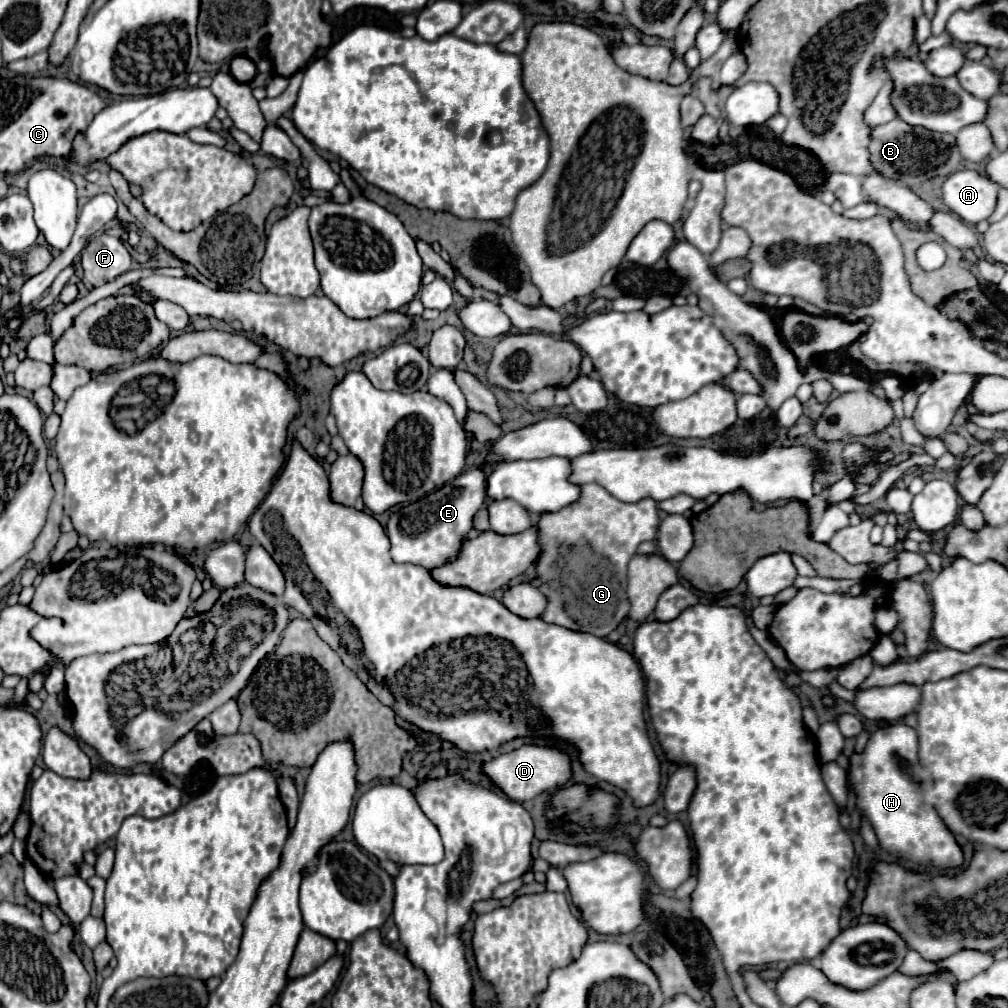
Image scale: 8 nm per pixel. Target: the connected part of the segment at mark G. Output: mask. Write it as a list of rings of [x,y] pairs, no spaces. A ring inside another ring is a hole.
[[[590,483],[582,485],[580,503],[572,507],[564,507],[564,511],[542,513],[536,533],[540,545],[540,557],[536,561],[538,589],[546,597],[548,605],[540,615],[542,621],[566,627],[570,631],[592,633],[596,637],[606,637],[614,631],[620,621],[628,615],[630,603],[626,597],[626,565],[630,557],[636,553],[638,545],[648,539],[656,539],[658,531],[658,507],[654,499],[642,499],[638,503],[624,503],[612,497],[604,487]]]

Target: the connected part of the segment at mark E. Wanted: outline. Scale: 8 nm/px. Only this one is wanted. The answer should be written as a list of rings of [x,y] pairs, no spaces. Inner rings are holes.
[[[472,465],[468,471],[432,491],[424,499],[404,505],[394,511],[386,523],[386,535],[390,539],[390,555],[396,563],[422,565],[426,569],[454,559],[462,545],[462,535],[472,529],[472,517],[486,499],[486,473],[484,467]]]

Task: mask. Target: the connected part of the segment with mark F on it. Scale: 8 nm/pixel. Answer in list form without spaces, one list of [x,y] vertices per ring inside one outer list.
[[[96,235],[82,251],[84,279],[94,287],[114,281],[132,269],[132,257],[118,237]]]

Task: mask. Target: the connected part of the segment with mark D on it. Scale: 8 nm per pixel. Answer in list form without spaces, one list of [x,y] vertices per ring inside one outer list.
[[[522,745],[506,755],[500,755],[482,765],[484,773],[512,799],[512,801],[528,801],[542,793],[564,787],[572,779],[572,761],[570,755],[558,747],[542,747],[542,745]]]

